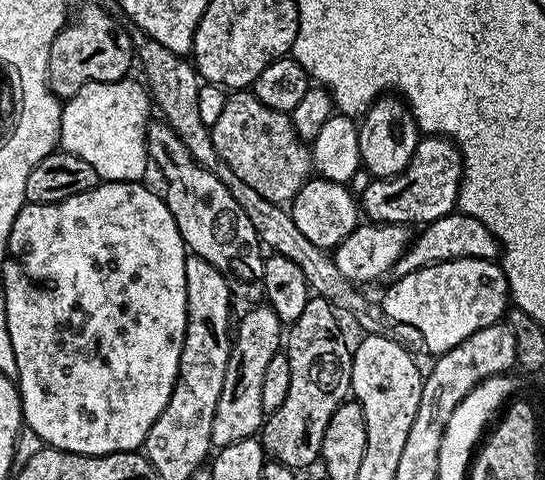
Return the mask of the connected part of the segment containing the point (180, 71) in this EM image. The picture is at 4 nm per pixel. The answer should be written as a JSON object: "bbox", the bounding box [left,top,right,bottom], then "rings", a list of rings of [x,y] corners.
{"bbox":[132,31,424,353],"rings":[[[139,31],[134,35],[132,43],[135,48],[138,47],[138,59],[145,77],[143,80],[155,110],[160,110],[164,114],[161,115],[163,122],[167,123],[169,129],[180,138],[182,145],[186,145],[192,160],[205,171],[214,173],[214,177],[218,177],[218,181],[222,181],[222,185],[226,185],[226,189],[230,189],[230,197],[234,197],[234,201],[238,201],[238,205],[242,205],[242,209],[250,217],[250,225],[254,225],[261,244],[269,252],[284,255],[298,265],[305,274],[305,281],[309,288],[319,298],[328,300],[337,312],[345,311],[346,314],[353,315],[357,325],[362,329],[361,332],[381,335],[395,343],[404,344],[413,353],[419,352],[418,349],[421,350],[424,347],[424,338],[422,333],[418,333],[418,329],[414,329],[414,325],[386,322],[385,316],[379,310],[372,311],[367,297],[360,292],[363,290],[350,286],[348,280],[342,277],[342,273],[338,273],[338,265],[333,262],[325,248],[306,241],[306,236],[298,229],[298,225],[294,225],[291,214],[281,204],[266,201],[261,195],[254,193],[254,189],[250,189],[250,185],[246,185],[246,181],[238,178],[234,169],[230,169],[230,165],[226,165],[220,160],[214,149],[212,132],[205,127],[202,117],[198,114],[198,93],[202,83],[198,78],[195,66],[187,58],[176,55],[147,35]]]}

